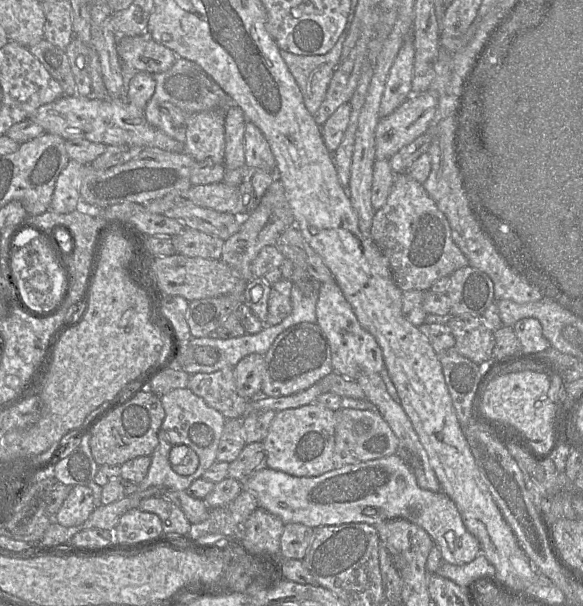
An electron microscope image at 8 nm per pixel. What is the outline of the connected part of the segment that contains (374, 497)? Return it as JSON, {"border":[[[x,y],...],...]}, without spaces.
{"border":[[[397,454],[347,464],[313,477],[293,476],[267,467],[243,481],[242,490],[252,494],[257,500],[258,507],[278,516],[284,524],[300,523],[311,528],[345,523],[377,525],[385,520],[403,518],[426,530],[439,547],[445,561],[450,564],[467,564],[482,553],[480,542],[466,528],[454,501],[443,491],[432,492],[421,488],[414,473]]]}

